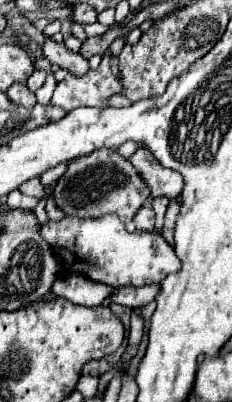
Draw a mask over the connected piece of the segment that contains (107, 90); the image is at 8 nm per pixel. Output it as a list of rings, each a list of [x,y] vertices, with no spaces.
[[[106,50],[100,68],[90,70],[86,76],[68,74],[62,82],[58,82],[52,95],[52,104],[70,112],[80,106],[106,108],[108,98],[114,94],[122,94],[122,82],[110,72],[112,54]]]

